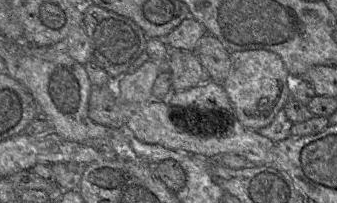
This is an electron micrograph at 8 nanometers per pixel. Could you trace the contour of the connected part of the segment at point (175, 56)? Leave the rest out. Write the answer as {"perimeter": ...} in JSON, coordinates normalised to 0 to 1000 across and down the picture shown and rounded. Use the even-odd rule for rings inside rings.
{"perimeter":[[[501,246],[510,443],[546,448],[617,399],[617,365],[576,256]]]}

